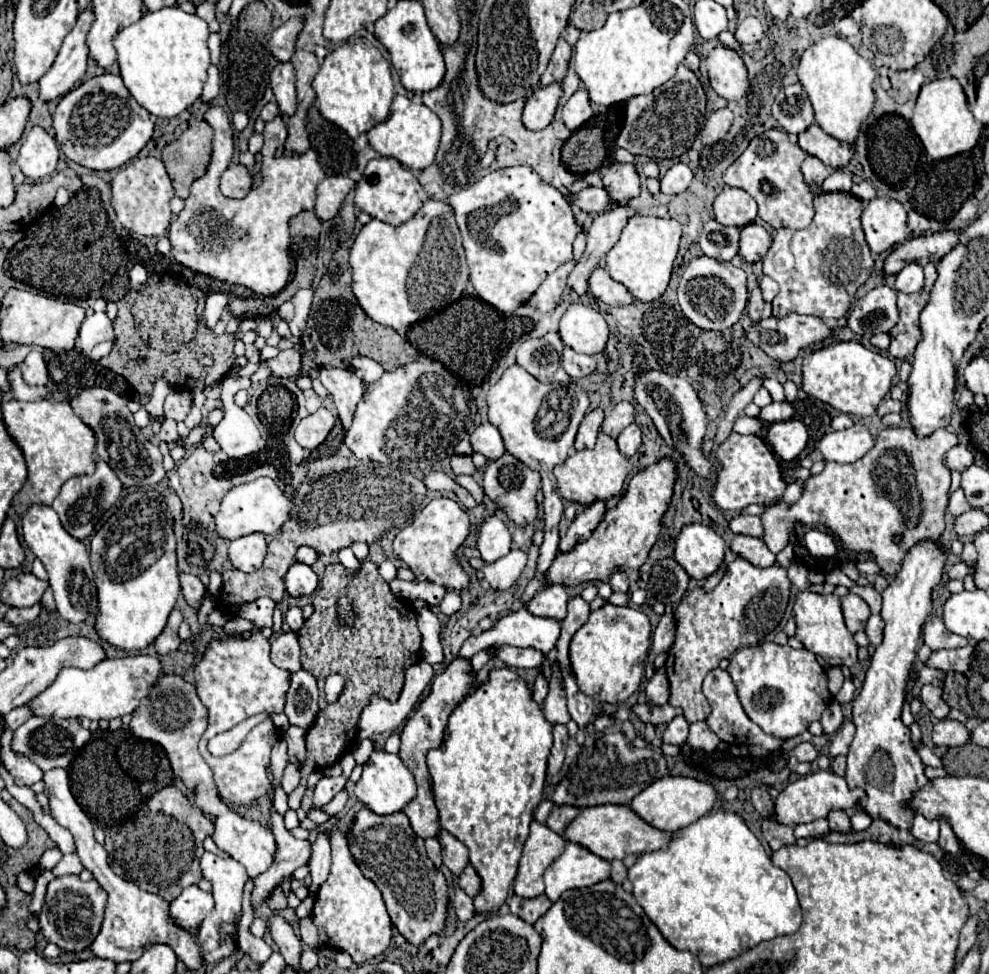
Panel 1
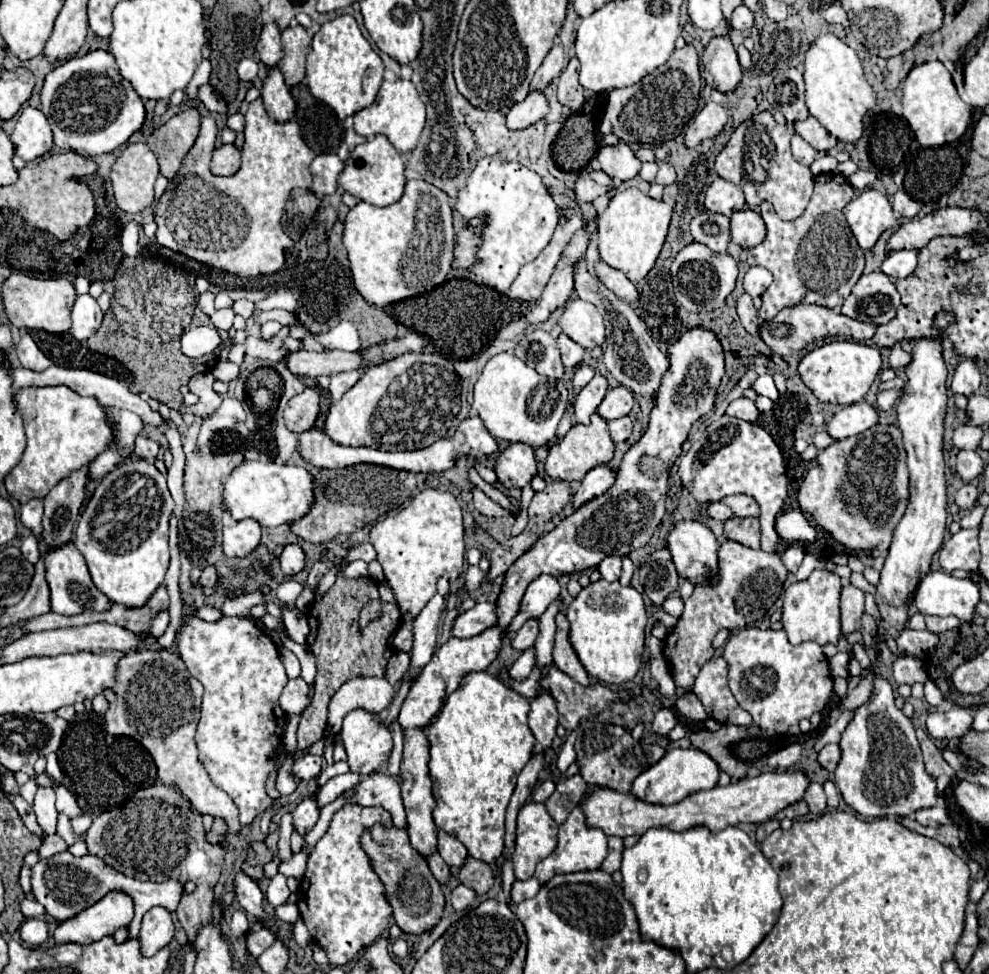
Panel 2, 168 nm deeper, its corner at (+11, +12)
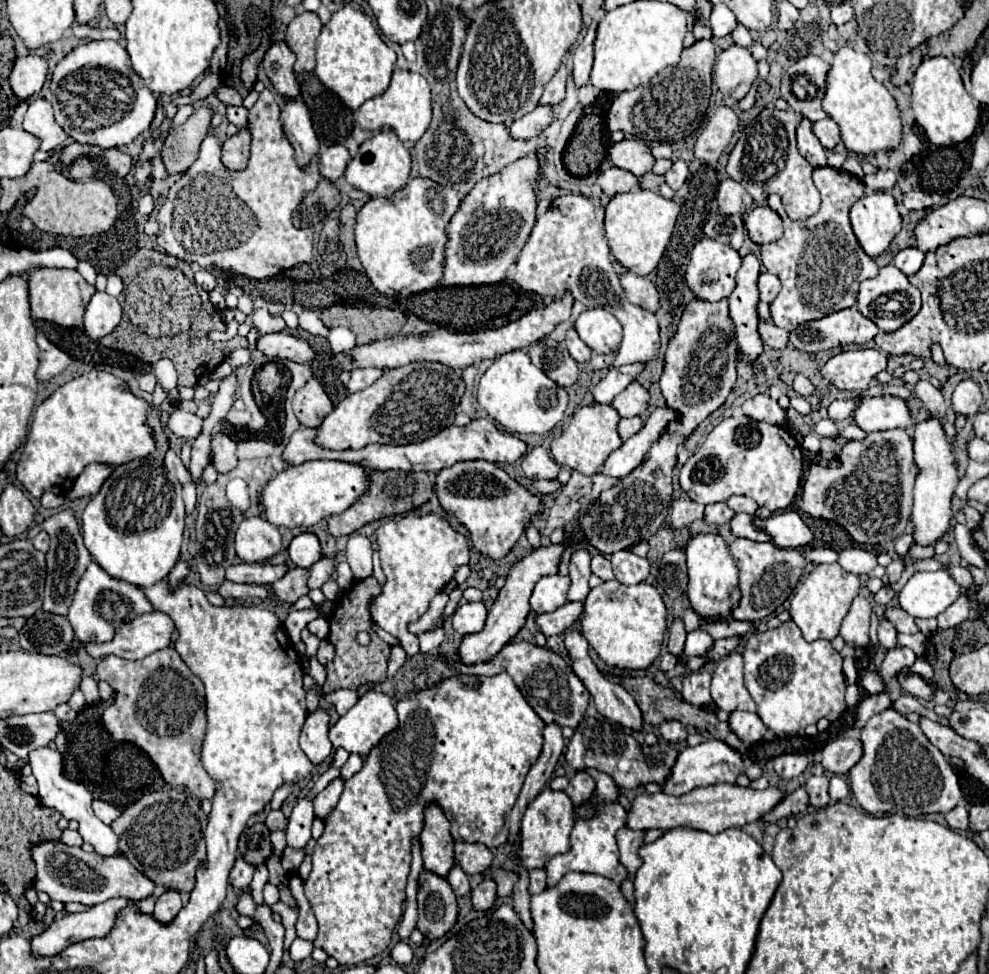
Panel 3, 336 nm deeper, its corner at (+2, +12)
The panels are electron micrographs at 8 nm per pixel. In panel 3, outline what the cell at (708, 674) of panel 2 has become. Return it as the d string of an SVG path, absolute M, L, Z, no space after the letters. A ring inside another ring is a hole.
M732 651L730 655L722 657L714 669L712 675L712 687L710 687L712 699L716 707L732 713L736 709L740 711L756 711L756 703L750 697L748 689L744 687L742 677L742 655Z

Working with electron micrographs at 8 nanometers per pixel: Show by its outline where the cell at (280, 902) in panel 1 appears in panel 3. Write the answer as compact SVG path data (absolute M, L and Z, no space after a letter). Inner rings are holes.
M254 823L252 827L246 827L242 831L242 837L238 839L238 853L250 865L264 863L272 855L268 827L264 823Z

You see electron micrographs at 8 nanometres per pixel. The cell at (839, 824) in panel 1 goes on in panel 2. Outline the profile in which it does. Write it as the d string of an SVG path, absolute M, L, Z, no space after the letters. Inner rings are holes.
M811 783L809 789L807 789L807 793L805 793L805 801L807 801L807 805L809 805L811 815L815 815L815 817L823 815L825 809L827 809L827 797L825 797L823 785Z

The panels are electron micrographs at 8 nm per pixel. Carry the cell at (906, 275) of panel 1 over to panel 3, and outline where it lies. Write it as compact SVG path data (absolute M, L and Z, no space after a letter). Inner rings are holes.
M906 247L900 249L894 257L894 265L904 273L904 275L914 275L924 261L924 253L918 247Z

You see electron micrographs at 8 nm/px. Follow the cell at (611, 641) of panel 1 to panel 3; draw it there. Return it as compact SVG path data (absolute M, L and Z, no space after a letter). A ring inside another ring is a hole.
M604 581L590 589L584 601L584 615L580 619L582 635L610 667L646 669L662 649L666 631L666 605L656 587L638 583L634 587L620 581Z

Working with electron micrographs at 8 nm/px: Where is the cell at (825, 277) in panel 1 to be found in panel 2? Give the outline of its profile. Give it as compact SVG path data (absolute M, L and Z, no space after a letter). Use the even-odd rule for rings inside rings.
M825 173L815 177L815 191L799 219L783 221L777 217L773 205L761 203L761 217L767 225L767 237L761 245L747 249L747 263L761 265L773 273L773 283L763 293L761 319L773 319L783 307L797 303L811 303L821 307L839 307L851 293L853 285L863 273L863 251L857 245L845 217L843 207L855 197L855 189L839 173Z

